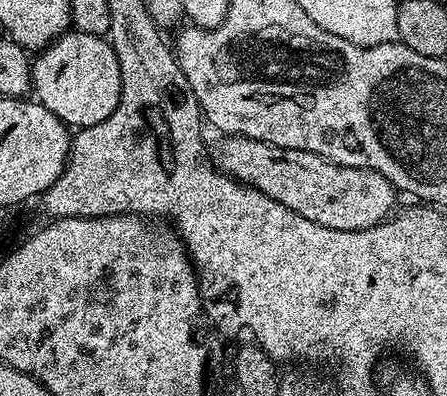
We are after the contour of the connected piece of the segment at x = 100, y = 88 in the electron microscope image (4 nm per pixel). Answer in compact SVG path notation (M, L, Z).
M66 32L32 59L31 69L33 72L31 90L36 101L42 102L51 113L59 116L59 120L70 128L99 124L107 120L107 116L111 116L111 112L115 112L119 104L121 95L119 60L115 56L113 45L102 36Z

